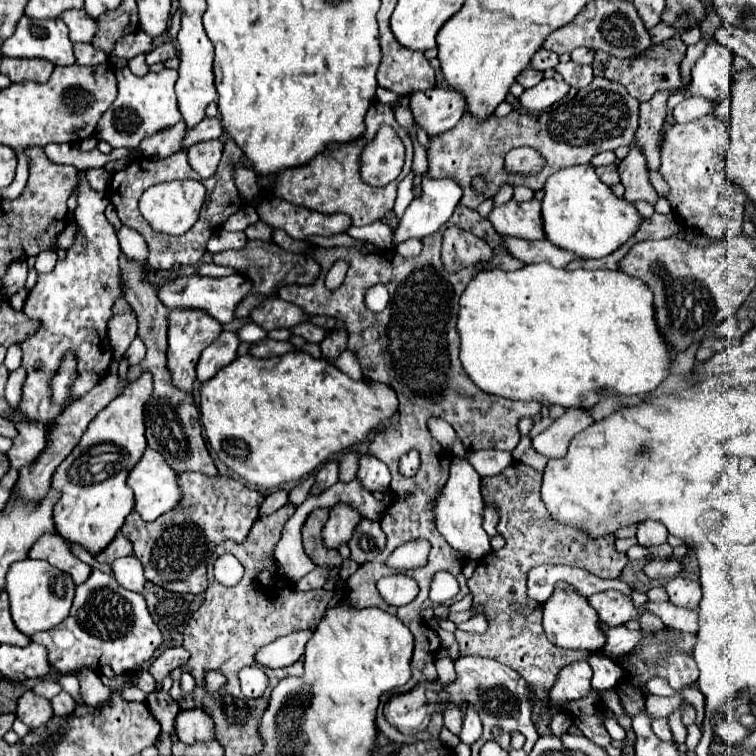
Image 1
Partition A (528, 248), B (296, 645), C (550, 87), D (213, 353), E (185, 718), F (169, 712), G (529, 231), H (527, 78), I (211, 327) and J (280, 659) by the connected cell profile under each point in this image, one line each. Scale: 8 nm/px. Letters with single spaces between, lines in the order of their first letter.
A
B J
C
D
E
F
G
H
I

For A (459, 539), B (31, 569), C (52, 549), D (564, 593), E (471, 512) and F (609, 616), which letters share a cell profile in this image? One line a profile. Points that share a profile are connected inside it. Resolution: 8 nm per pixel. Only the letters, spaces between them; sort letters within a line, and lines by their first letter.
A E
B
C
D
F

